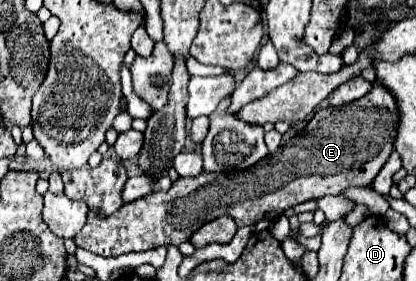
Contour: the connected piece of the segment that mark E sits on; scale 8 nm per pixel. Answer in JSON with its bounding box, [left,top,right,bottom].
[75,82,397,256]

